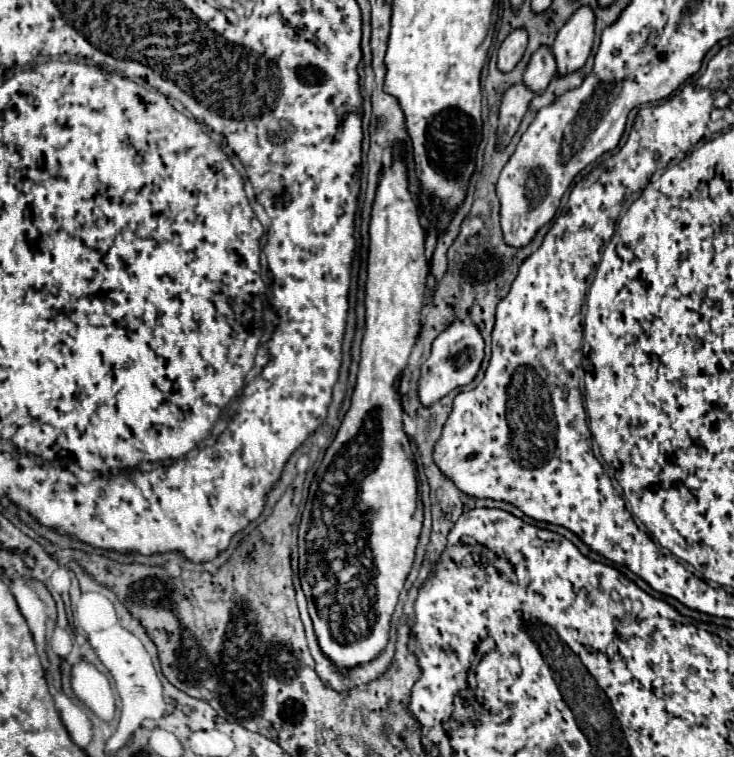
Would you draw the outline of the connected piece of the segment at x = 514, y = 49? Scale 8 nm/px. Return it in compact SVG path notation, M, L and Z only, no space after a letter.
M523 27L511 31L499 47L499 61L497 61L499 69L511 71L519 63L519 59L523 57L525 47L527 47L527 31Z

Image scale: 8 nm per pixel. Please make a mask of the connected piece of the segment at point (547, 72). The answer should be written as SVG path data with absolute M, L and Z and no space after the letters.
M541 45L531 55L523 81L529 83L529 89L533 89L535 93L541 93L541 91L545 91L549 81L555 77L555 71L557 71L557 63L555 63L555 55L553 55L551 47Z

